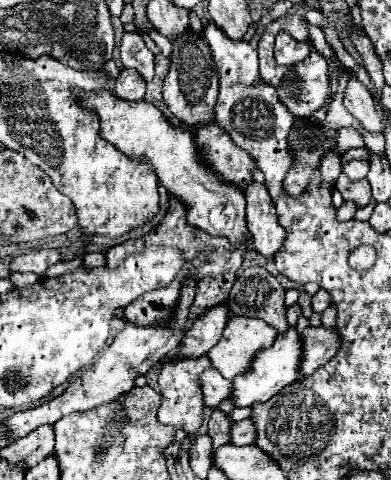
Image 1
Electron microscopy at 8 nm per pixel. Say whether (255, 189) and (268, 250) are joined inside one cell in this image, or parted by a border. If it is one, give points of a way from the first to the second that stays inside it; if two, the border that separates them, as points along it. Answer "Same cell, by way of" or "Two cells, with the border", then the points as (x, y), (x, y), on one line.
Same cell, by way of (259, 222), (265, 240)

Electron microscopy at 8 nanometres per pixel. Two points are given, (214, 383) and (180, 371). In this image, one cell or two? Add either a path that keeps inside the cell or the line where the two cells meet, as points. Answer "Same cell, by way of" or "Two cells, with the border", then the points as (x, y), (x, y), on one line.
Two cells, with the border (205, 406), (203, 401), (202, 387), (201, 385), (199, 385), (199, 379), (200, 376), (203, 373), (205, 373), (206, 370), (209, 370), (213, 367)

